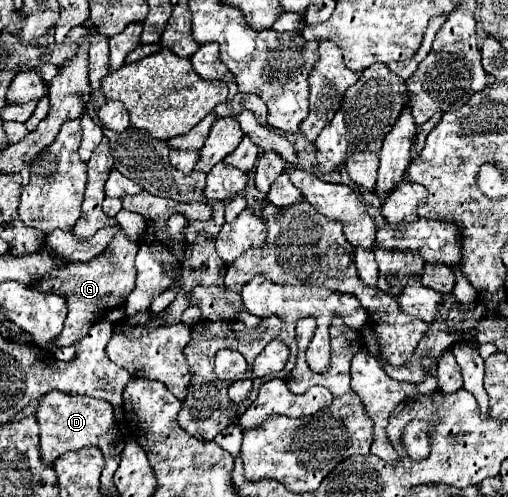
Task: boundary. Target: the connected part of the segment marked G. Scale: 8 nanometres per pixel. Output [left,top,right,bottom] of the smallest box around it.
[42,231,138,347]

